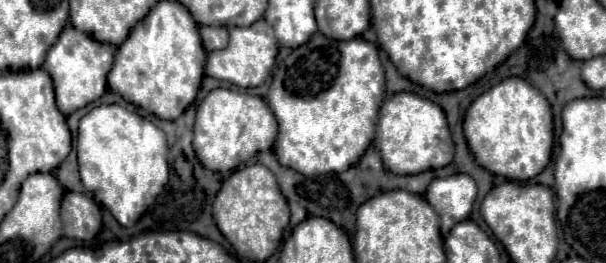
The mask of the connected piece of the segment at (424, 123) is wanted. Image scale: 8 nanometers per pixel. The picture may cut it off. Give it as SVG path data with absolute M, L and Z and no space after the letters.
M406 91L392 95L380 107L374 145L380 151L384 165L398 175L416 175L428 169L440 169L454 157L454 141L444 111L430 99Z

